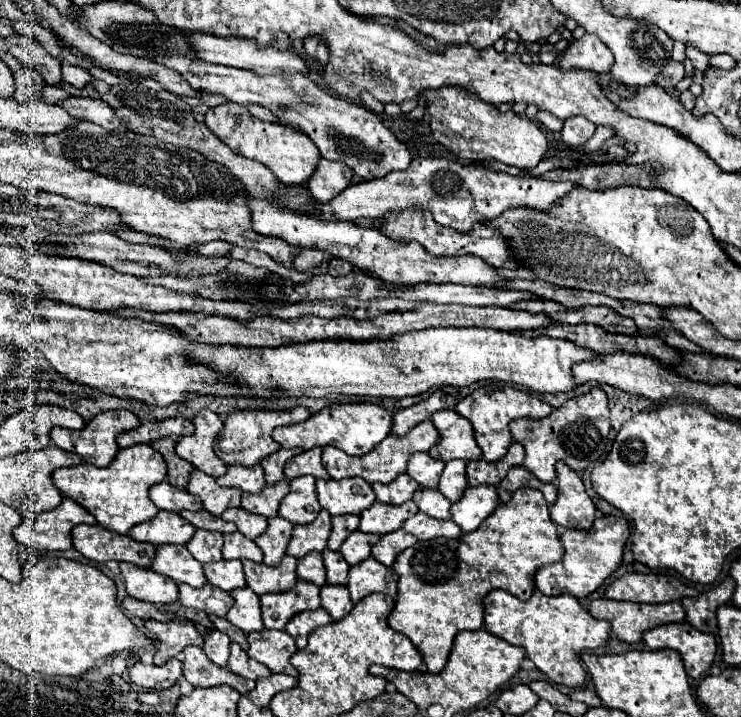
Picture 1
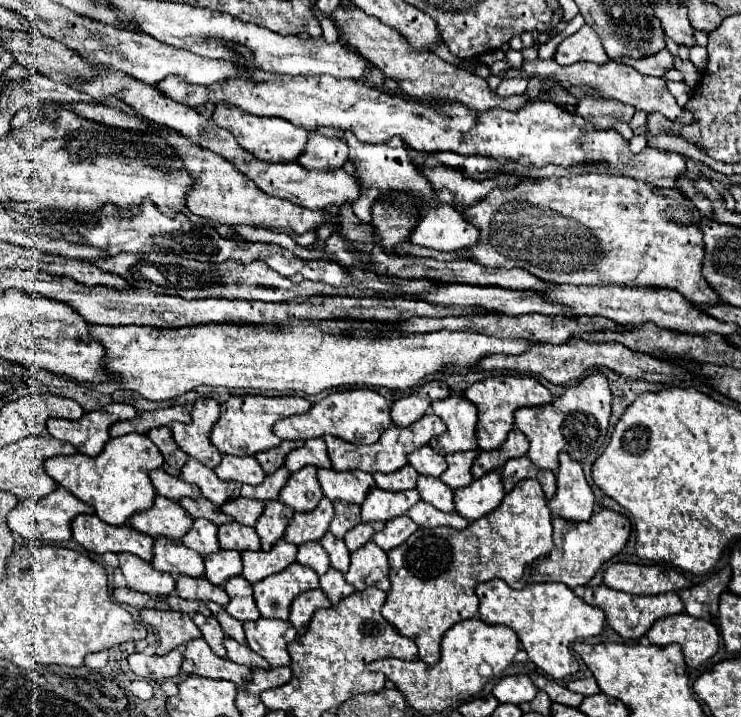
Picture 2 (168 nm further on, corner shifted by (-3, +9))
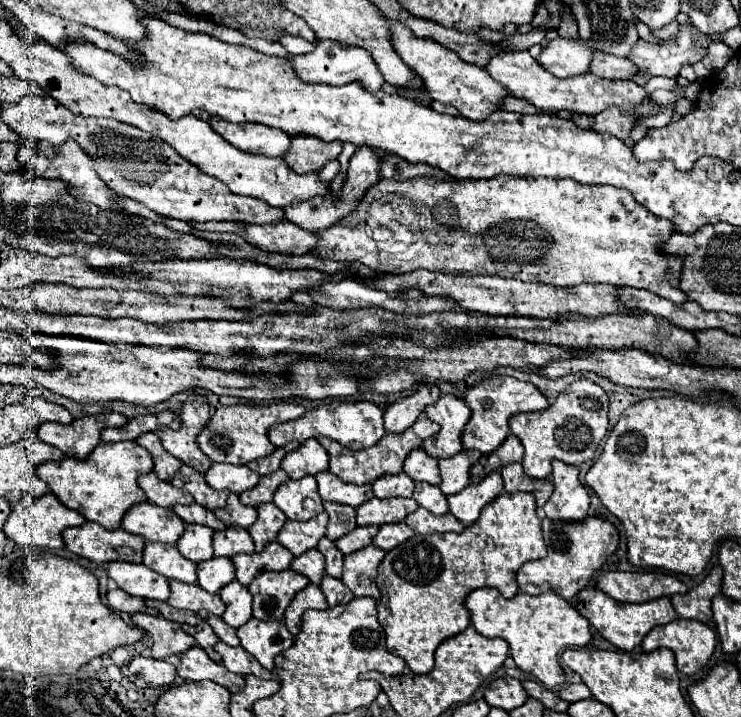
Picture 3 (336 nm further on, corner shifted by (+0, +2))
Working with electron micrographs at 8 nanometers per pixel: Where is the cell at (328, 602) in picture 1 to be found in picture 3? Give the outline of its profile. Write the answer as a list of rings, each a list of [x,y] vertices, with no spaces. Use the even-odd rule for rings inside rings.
[[[324,575],[322,577],[322,583],[320,583],[320,589],[328,601],[330,607],[336,607],[340,603],[348,603],[354,599],[354,595],[350,593],[350,589],[340,581],[340,579],[334,579],[330,575]]]

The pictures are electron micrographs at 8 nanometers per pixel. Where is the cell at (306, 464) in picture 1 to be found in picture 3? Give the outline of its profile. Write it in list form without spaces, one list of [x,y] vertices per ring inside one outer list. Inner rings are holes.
[[[308,439],[298,449],[294,449],[292,453],[288,453],[284,457],[282,469],[292,479],[302,479],[306,475],[316,475],[316,473],[328,469],[328,453],[316,439]]]

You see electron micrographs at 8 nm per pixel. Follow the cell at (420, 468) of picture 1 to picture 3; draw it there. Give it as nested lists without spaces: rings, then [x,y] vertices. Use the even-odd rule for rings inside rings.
[[[414,449],[404,461],[404,473],[414,481],[424,481],[430,485],[440,485],[438,459],[426,455],[424,449]]]

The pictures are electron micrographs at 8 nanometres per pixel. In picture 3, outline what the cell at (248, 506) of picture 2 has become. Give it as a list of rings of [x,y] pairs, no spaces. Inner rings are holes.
[[[230,493],[226,505],[218,511],[214,511],[226,525],[240,525],[244,529],[248,529],[254,521],[256,521],[256,509],[254,507],[246,507],[240,503],[236,493]]]

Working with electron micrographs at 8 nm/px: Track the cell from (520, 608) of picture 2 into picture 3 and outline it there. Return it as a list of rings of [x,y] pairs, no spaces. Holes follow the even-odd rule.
[[[474,589],[466,597],[466,609],[470,611],[470,621],[480,635],[488,639],[504,639],[516,667],[534,675],[548,689],[564,683],[564,671],[558,661],[560,651],[580,649],[592,639],[590,623],[568,601],[550,591],[542,595],[516,593],[512,599],[506,599],[498,589]]]

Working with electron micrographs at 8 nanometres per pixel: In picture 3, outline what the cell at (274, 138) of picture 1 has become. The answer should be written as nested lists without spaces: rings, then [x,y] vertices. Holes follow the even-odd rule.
[[[220,117],[210,119],[212,129],[222,135],[236,149],[246,153],[258,153],[266,157],[284,157],[290,147],[290,137],[278,129],[270,129],[266,125],[254,123],[230,123]]]

